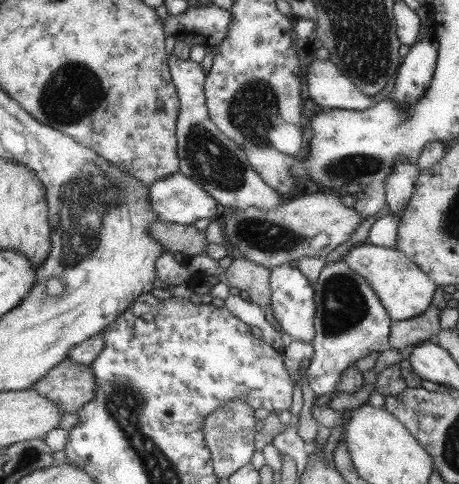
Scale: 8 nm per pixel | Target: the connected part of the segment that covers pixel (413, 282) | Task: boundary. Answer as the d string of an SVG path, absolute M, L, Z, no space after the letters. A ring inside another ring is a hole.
M368 243L352 246L341 260L348 270L362 276L382 302L391 322L407 320L424 312L432 301L432 294L438 285L401 250L378 247Z

